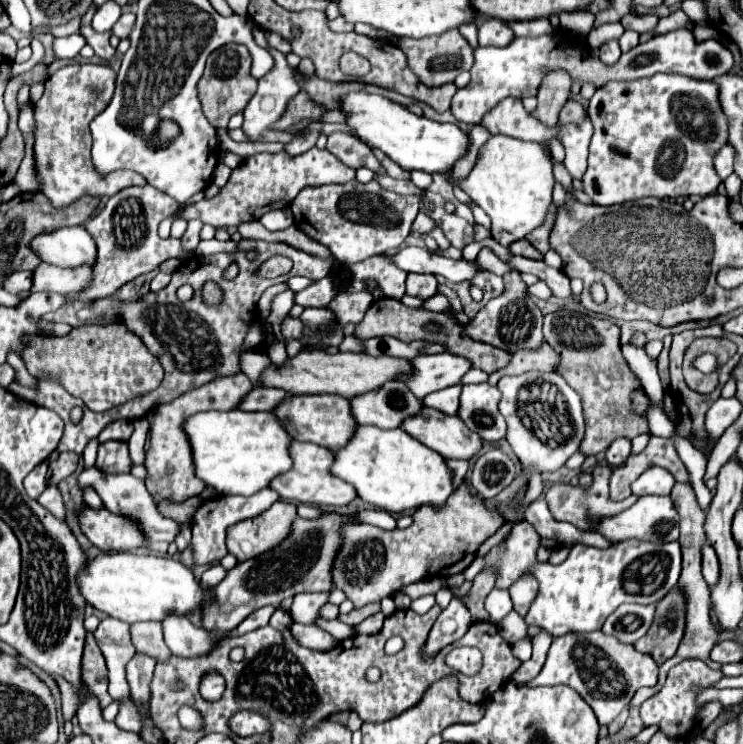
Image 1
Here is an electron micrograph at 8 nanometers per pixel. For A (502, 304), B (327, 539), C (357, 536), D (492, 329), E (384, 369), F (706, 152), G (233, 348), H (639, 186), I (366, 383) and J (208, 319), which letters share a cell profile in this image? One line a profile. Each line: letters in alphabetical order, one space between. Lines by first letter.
A D
B
C
E I
F H
G J

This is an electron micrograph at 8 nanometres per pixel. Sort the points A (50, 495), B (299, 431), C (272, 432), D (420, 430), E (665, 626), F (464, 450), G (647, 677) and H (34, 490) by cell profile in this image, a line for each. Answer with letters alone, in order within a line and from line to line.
A
B
C
D F
E
G
H

